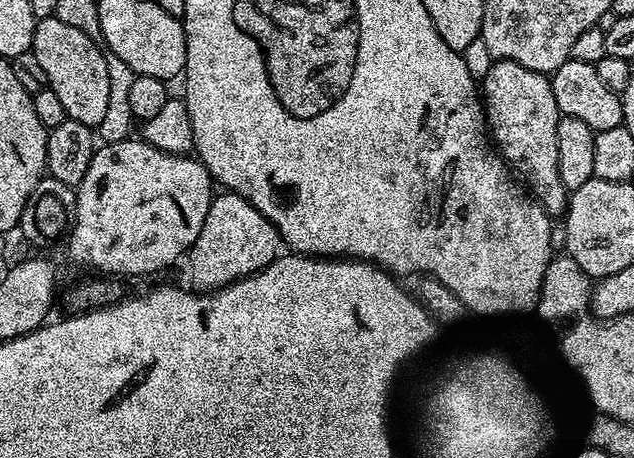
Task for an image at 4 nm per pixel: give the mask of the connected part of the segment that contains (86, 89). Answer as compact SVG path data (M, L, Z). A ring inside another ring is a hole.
M55 16L40 17L35 23L31 52L37 55L41 68L45 70L47 84L50 89L57 91L68 118L98 127L109 103L107 53L101 48L100 42L70 23L61 23L61 19Z

